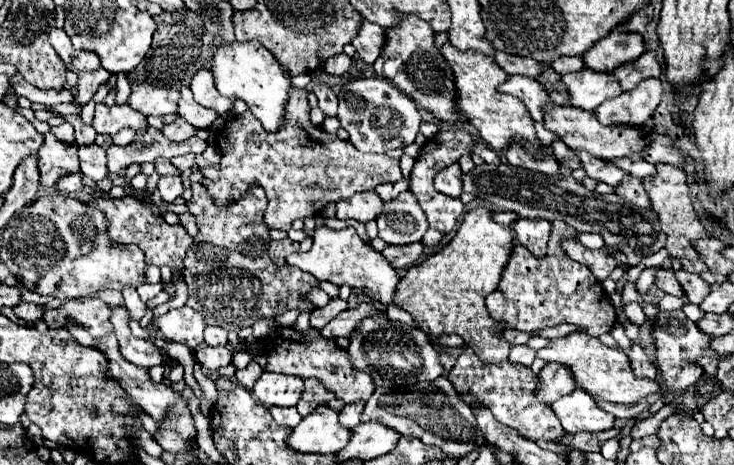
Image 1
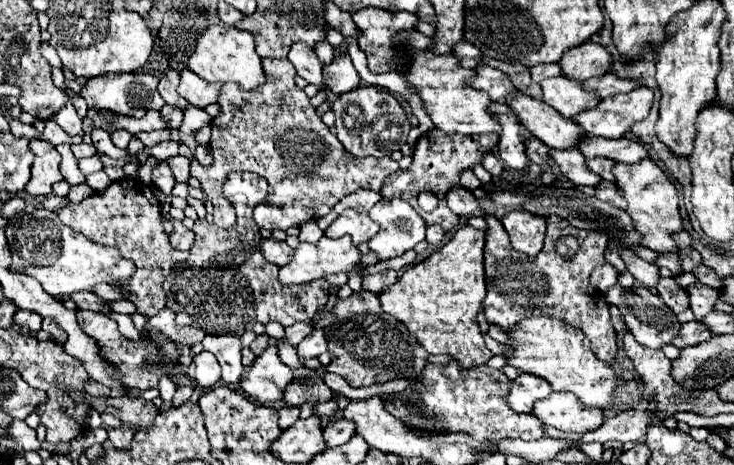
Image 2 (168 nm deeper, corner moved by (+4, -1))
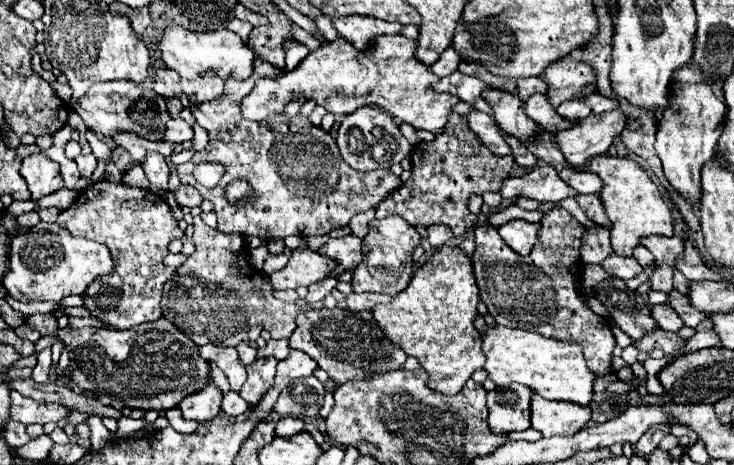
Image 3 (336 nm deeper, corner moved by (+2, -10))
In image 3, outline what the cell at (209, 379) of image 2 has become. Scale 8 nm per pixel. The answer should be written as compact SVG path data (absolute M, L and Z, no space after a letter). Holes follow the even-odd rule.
M207 383L207 387L203 387L197 393L187 395L181 403L179 409L183 411L185 419L195 419L195 421L207 421L213 419L219 413L221 407L221 391L217 385Z

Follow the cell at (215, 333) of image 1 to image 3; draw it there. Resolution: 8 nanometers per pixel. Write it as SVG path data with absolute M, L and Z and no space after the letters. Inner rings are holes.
M227 391L227 393L223 395L223 405L221 405L221 409L225 411L225 415L237 417L237 415L245 413L247 407L249 407L249 405L241 399L241 395L239 395L237 391Z

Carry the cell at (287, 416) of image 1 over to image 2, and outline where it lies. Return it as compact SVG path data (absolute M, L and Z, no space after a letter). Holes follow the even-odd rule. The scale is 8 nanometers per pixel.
M281 406L279 408L279 428L281 430L289 428L297 418L299 418L299 408L293 408L293 406Z

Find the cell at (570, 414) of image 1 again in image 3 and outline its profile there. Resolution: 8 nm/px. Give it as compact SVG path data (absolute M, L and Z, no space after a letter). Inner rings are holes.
M539 395L531 399L531 427L537 429L543 437L559 435L573 437L581 427L591 419L589 407L577 407L575 403L549 401Z

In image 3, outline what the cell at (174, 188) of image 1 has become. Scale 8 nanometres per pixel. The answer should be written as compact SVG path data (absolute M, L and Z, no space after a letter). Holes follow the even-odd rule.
M151 153L143 159L143 171L149 179L149 183L155 189L167 189L167 181L169 181L169 167L163 159L163 155L159 153Z

